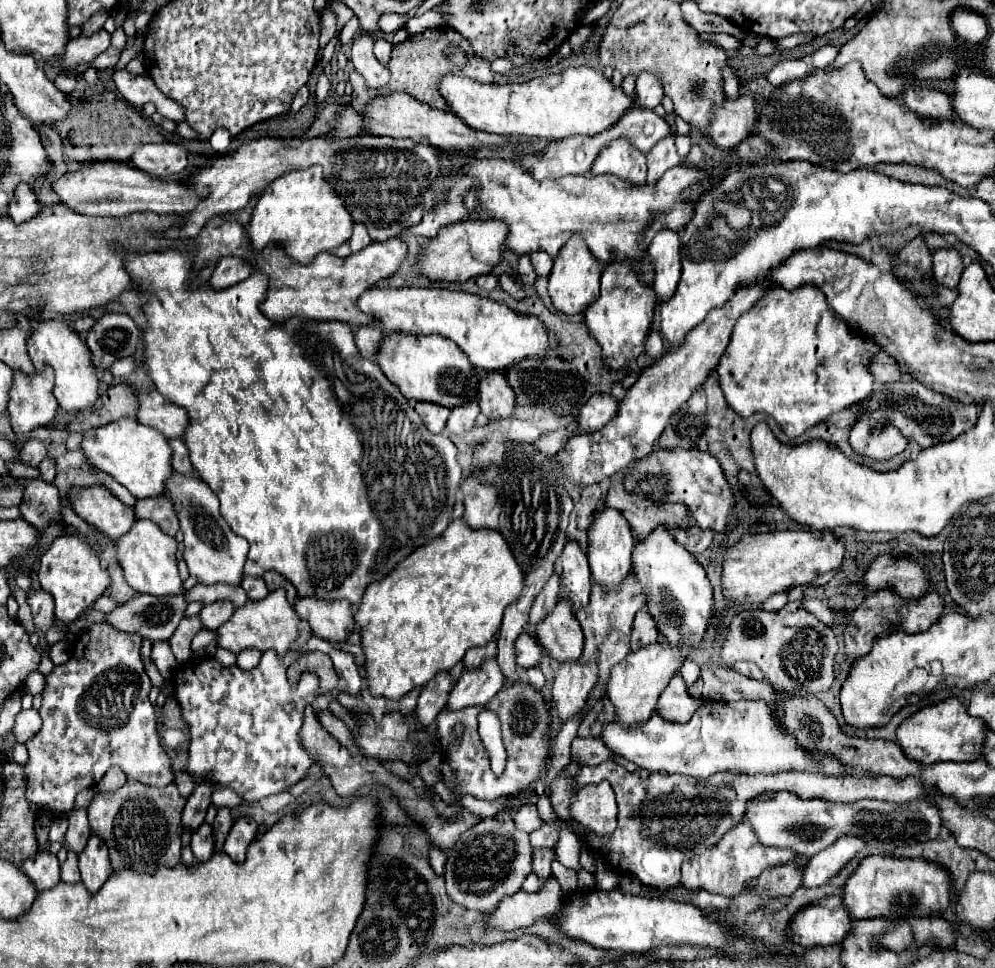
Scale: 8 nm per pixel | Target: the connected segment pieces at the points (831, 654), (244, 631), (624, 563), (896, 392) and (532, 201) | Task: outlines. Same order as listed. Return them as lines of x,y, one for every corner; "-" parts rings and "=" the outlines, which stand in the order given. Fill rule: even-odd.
789,602
779,612
757,608
735,616
723,642
721,662
731,666
739,660
753,660
773,686
795,696
817,696
819,692
829,690
835,680
837,654
839,644
833,630
807,612
801,602
=
277,588
275,592
269,592
269,596
265,596
263,600
247,600
243,608
235,610
231,620
215,630
215,634
217,646
233,654
239,654
245,648
257,648
261,652
275,650
277,654
285,654
291,648
299,648
311,636
311,628
307,622
299,620
295,608
285,598
285,590
-
301,636
305,636
305,640
=
599,506
597,512
593,514
593,520
591,520
587,532
589,532
587,556
589,556
593,580
599,584
605,584
605,588
613,588
615,584
619,584
619,580
623,580
623,576
631,574
631,552
635,546
631,526
619,510
=
911,380
911,382
895,382
895,384
887,384
887,386
879,386
873,396
863,402
861,406
861,412
869,410
871,406
873,408
879,408
879,400
883,400
883,394
889,394
893,396
891,400
895,402
889,402
885,404
887,412
891,412
891,418
895,420
897,428
913,442
917,442
921,448
929,448
929,446
935,446
935,444
941,444
941,442
947,442
963,432
967,432
969,428
975,426
977,422
977,416
979,416
979,410
977,406
969,406
969,404
961,404
949,396
943,396
943,394
937,394
937,392
931,392
929,388
925,388
923,384
=
471,158
463,166
463,174
471,178
479,176
481,182
481,192
469,192
465,200
467,206
475,206
475,198
479,196
483,210
493,212
495,218
509,226
509,250
515,250
517,254
545,250
551,258
555,258
563,244
571,236
579,234
601,264
613,258
613,252
619,260
641,260
659,230
683,230
691,220
697,202
681,202
679,192
707,178
701,170
675,166
669,168
657,184
643,186
633,186
617,176
563,176
555,180
535,180
517,162
501,158
-
655,212
659,212
659,216
653,220

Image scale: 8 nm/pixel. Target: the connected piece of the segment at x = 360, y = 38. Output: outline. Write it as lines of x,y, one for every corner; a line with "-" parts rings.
361,32
353,38
351,46
351,62
355,70
365,78
369,88
383,88
389,82
389,70
375,60
373,54
375,38
369,32

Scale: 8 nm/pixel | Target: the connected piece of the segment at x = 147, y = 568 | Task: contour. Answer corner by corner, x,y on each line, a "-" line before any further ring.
137,518
135,524
131,526
131,532
127,532
119,540
115,540
115,550
117,550
117,560
125,572
127,584
133,590
137,590
139,594
163,596
167,592
181,590
183,582
179,578
179,570
177,570
177,562
175,562
177,542
175,542
175,538
161,532
159,526
153,524
151,520

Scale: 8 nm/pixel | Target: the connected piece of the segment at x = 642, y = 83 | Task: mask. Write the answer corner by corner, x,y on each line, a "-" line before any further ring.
643,70
637,76
635,94
637,94
637,100
643,108
653,110
657,104
661,104
661,98
665,96
665,92
663,92
663,84
659,78
661,78
659,74
649,72
649,70

